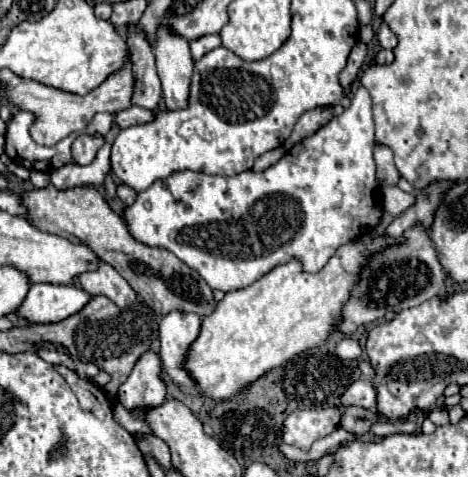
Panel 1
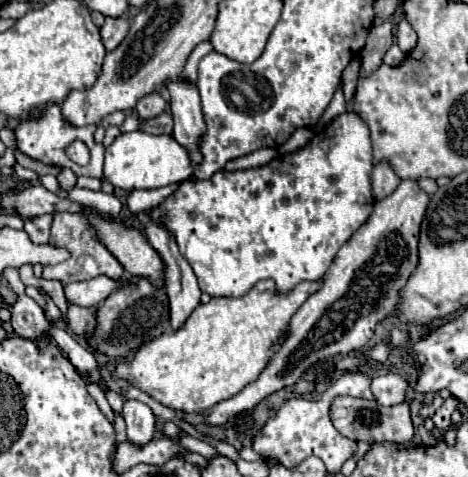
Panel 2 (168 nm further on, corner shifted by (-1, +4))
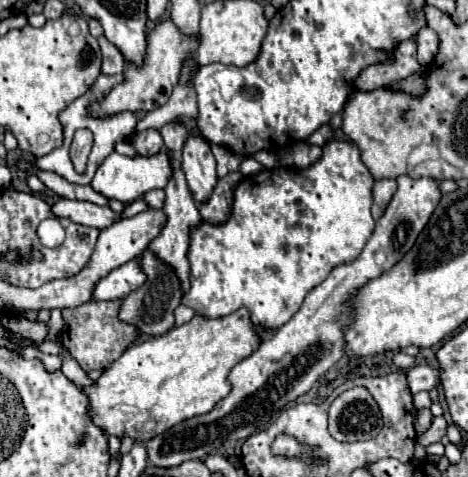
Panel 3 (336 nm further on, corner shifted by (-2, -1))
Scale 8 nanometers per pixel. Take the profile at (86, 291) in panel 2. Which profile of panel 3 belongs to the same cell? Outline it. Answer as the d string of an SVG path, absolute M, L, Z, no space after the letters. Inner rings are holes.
M131 260L129 264L123 264L121 268L113 270L97 288L93 290L93 300L117 300L125 298L129 292L137 290L147 280L141 262Z

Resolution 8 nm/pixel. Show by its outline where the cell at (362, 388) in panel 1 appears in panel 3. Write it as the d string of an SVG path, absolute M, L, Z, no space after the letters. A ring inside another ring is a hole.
M413 366L411 370L407 370L407 380L409 380L409 388L413 394L421 390L431 390L439 386L441 370L431 368L431 366Z

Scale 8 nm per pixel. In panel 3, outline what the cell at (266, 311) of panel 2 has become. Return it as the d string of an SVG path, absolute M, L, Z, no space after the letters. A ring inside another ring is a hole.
M241 308L233 312L233 316L223 316L217 320L205 320L203 316L193 316L183 326L175 326L161 336L133 344L123 352L121 358L117 358L109 368L103 370L103 374L95 380L95 384L85 386L83 392L89 398L87 412L93 424L99 426L105 436L117 436L117 438L129 436L135 442L147 442L183 420L209 412L209 408L213 408L213 404L217 404L217 400L221 400L221 396L229 392L229 384L225 384L229 368L233 368L237 360L249 356L249 352L253 352L253 348L257 348L259 342L261 336L249 324L247 308Z

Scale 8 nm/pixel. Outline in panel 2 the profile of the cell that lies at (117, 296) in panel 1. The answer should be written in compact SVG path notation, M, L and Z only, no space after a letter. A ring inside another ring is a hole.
M54 213L54 223L52 223L52 233L50 233L50 243L56 243L58 247L66 247L70 251L70 259L64 263L58 263L54 267L44 269L44 279L60 279L62 283L72 283L72 281L88 281L100 275L106 275L110 279L122 281L124 279L124 269L116 261L116 257L92 237L92 229L88 221L78 215L78 213Z

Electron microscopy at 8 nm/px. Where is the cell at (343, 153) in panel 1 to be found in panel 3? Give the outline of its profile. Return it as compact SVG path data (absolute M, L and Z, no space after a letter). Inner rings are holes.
M333 140L329 144L323 146L323 156L319 162L315 162L313 166L305 168L305 170L299 170L299 168L289 168L289 166L283 166L283 168L273 168L273 170L263 170L255 176L247 176L235 190L235 196L233 196L233 212L229 216L229 220L221 226L213 226L213 224L207 224L207 222L201 222L197 228L193 228L193 234L191 234L191 248L189 248L189 262L191 262L191 274L189 274L189 282L191 282L191 288L183 294L183 304L193 308L195 314L199 316L205 316L205 318L221 318L221 316L227 316L227 314L233 314L235 310L239 308L247 308L249 314L251 314L251 326L261 332L261 334L271 334L275 332L281 324L285 324L285 320L289 320L289 316L293 316L293 312L297 312L297 308L301 308L301 300L307 296L307 292L311 292L317 284L321 284L321 280L325 280L325 276L329 276L329 272L335 268L335 266L341 266L341 264L349 264L353 262L361 250L365 248L367 240L371 238L373 234L373 228L375 228L375 220L371 216L371 188L373 188L373 176L371 172L365 168L365 164L361 162L361 154L357 152L357 146L355 144L349 144L347 140L339 142L339 140Z

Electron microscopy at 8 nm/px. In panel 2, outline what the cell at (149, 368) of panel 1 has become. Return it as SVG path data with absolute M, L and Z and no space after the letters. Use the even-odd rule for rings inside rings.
M124 399L122 415L126 419L130 441L144 445L156 435L156 417L146 403L136 401L136 399Z

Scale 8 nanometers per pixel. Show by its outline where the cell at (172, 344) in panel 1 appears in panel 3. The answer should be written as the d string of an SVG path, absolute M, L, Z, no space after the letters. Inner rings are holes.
M169 154L169 160L171 160L171 176L169 176L169 182L165 186L167 198L165 198L165 206L163 206L163 212L167 214L167 224L163 226L161 234L149 244L149 250L157 252L157 256L161 256L161 260L165 260L167 264L173 264L173 268L177 268L177 276L181 276L183 292L187 292L187 288L189 288L187 252L189 252L189 242L191 242L191 228L201 224L201 214L199 214L199 210L195 206L195 200L193 200L191 192L189 192L185 174L181 170L181 160L175 158L173 154Z

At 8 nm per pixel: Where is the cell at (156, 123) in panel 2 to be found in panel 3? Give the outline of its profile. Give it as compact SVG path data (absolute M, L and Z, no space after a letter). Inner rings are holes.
M171 122L171 124L165 124L159 132L161 132L163 140L165 140L167 150L173 156L179 156L181 150L183 150L183 146L185 146L185 142L187 142L187 138L189 138L187 128L183 124L179 124L179 122Z

